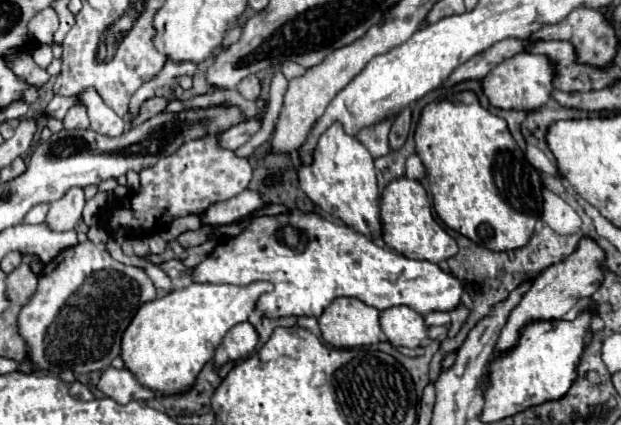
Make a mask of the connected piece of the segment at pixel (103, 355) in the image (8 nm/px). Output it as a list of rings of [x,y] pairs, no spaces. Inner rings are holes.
[[[92,241],[64,249],[52,263],[44,265],[34,295],[28,297],[26,305],[18,313],[18,333],[26,341],[30,353],[16,371],[34,373],[34,369],[42,369],[54,375],[60,375],[62,371],[86,375],[110,367],[112,359],[120,355],[120,339],[124,329],[136,315],[138,307],[152,299],[156,299],[156,289],[144,269],[112,259],[104,247],[98,247]]]

